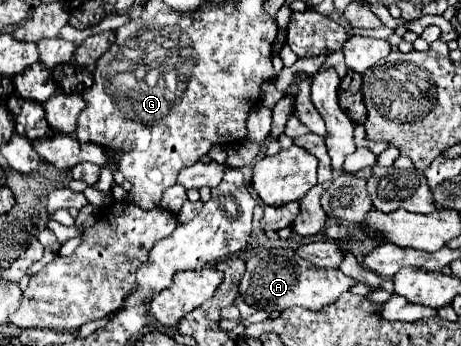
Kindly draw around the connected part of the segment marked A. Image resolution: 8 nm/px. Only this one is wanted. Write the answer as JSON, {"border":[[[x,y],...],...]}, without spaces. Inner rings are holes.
{"border":[[[263,247],[247,257],[247,271],[239,281],[239,291],[247,305],[253,309],[271,311],[285,311],[289,307],[305,307],[309,311],[321,311],[323,307],[335,303],[341,293],[349,291],[357,285],[355,279],[349,279],[339,269],[331,271],[315,271],[311,263],[305,263],[297,253],[283,247]]]}

